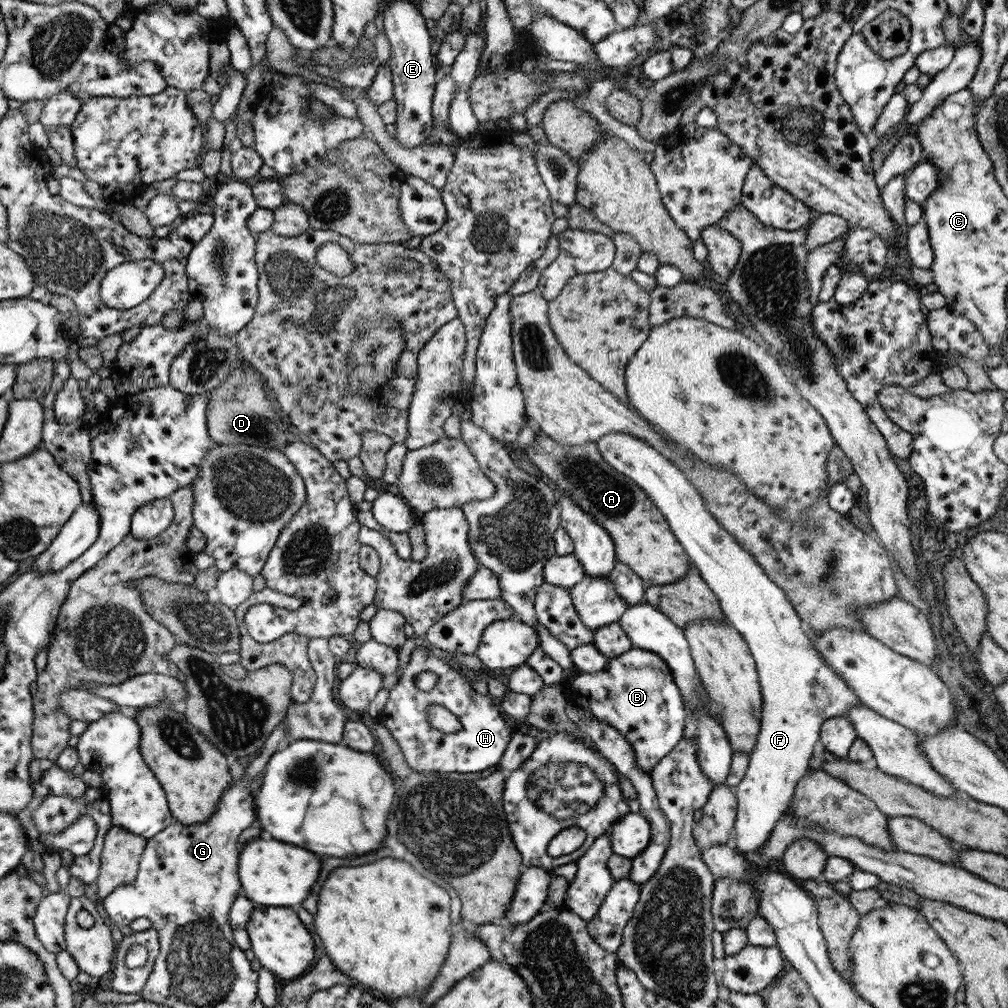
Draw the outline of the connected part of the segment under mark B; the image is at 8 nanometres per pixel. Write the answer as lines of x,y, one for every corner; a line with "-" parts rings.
633,646
628,652
614,656
608,660
608,668
594,674
579,673
572,682
561,685
567,700
587,709
600,721
610,723
622,733
632,746
636,767
651,773
652,769
662,760
684,736
685,718
687,716
684,698
674,681
672,670
664,659
656,653

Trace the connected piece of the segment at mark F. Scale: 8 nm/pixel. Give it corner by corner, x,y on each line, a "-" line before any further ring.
609,433
596,442
602,459
615,471
633,480
662,512
672,533
691,559
701,578
714,591
727,622
746,640
755,660
762,691
762,717
756,746
750,754
748,770
736,786
737,815
734,825
736,851
741,855
758,852
772,834
772,828
789,810
789,802
795,794
796,783
809,770
808,762
818,742
825,720
846,716
854,708
864,706
848,683
826,663
820,651
814,647
812,636
798,616
787,594
766,577
753,556
737,540
724,530
718,520
708,513
704,502
693,488
692,482
670,460
661,456
655,448
627,433

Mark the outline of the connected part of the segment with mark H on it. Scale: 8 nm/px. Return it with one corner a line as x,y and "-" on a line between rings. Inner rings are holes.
423,642
410,655
410,660
399,676
398,682
389,690
386,706
379,714
383,725
389,729
410,768
418,772
482,772
490,766
498,765
514,730
500,715
500,709
491,695
482,695
472,686
462,670
454,668
450,662
439,660
-
436,674
438,681
434,688
426,691
416,686
423,675
-
431,704
439,704
450,710
462,725
462,729
452,734
444,734
430,726
425,710

